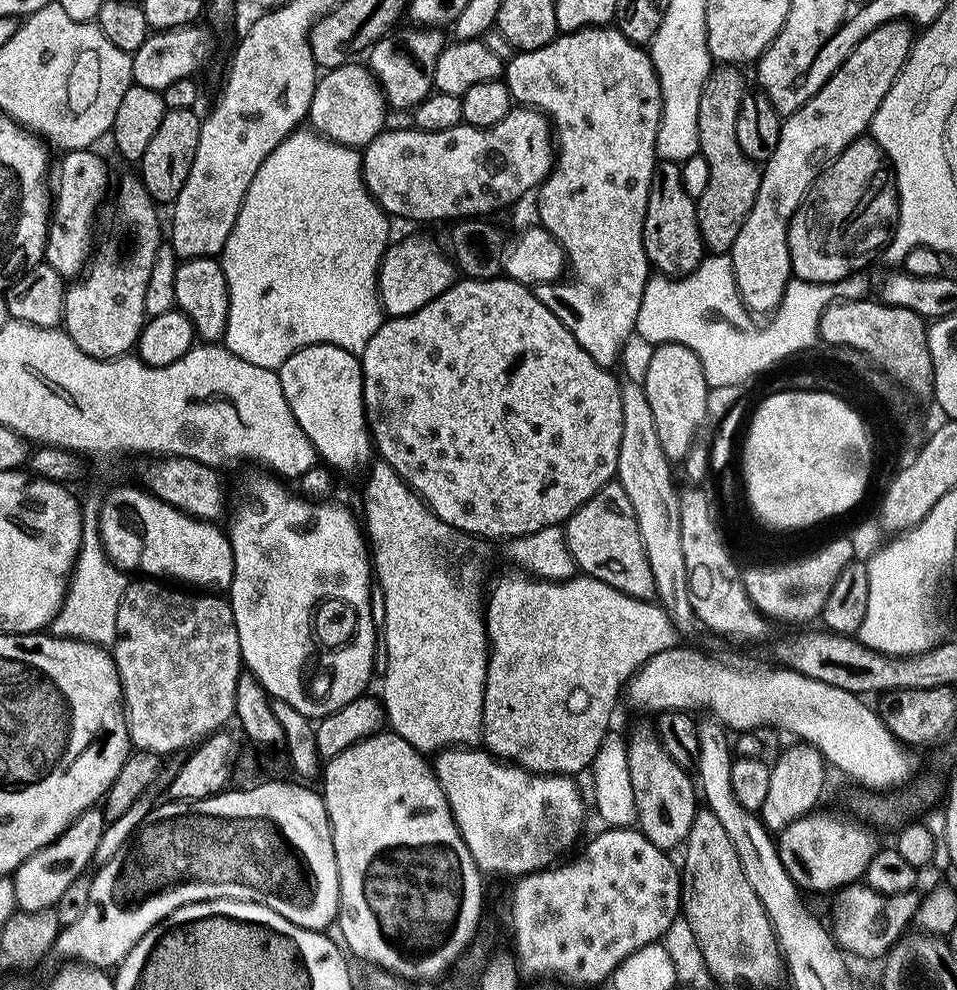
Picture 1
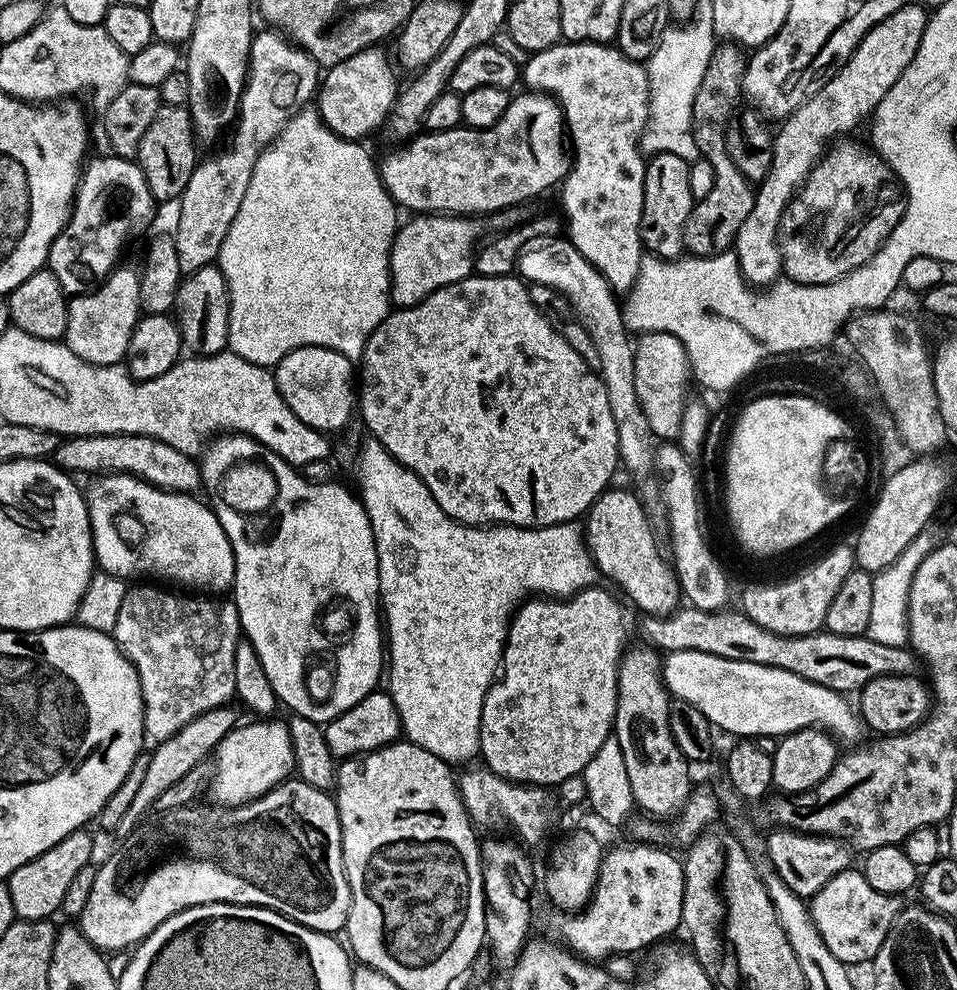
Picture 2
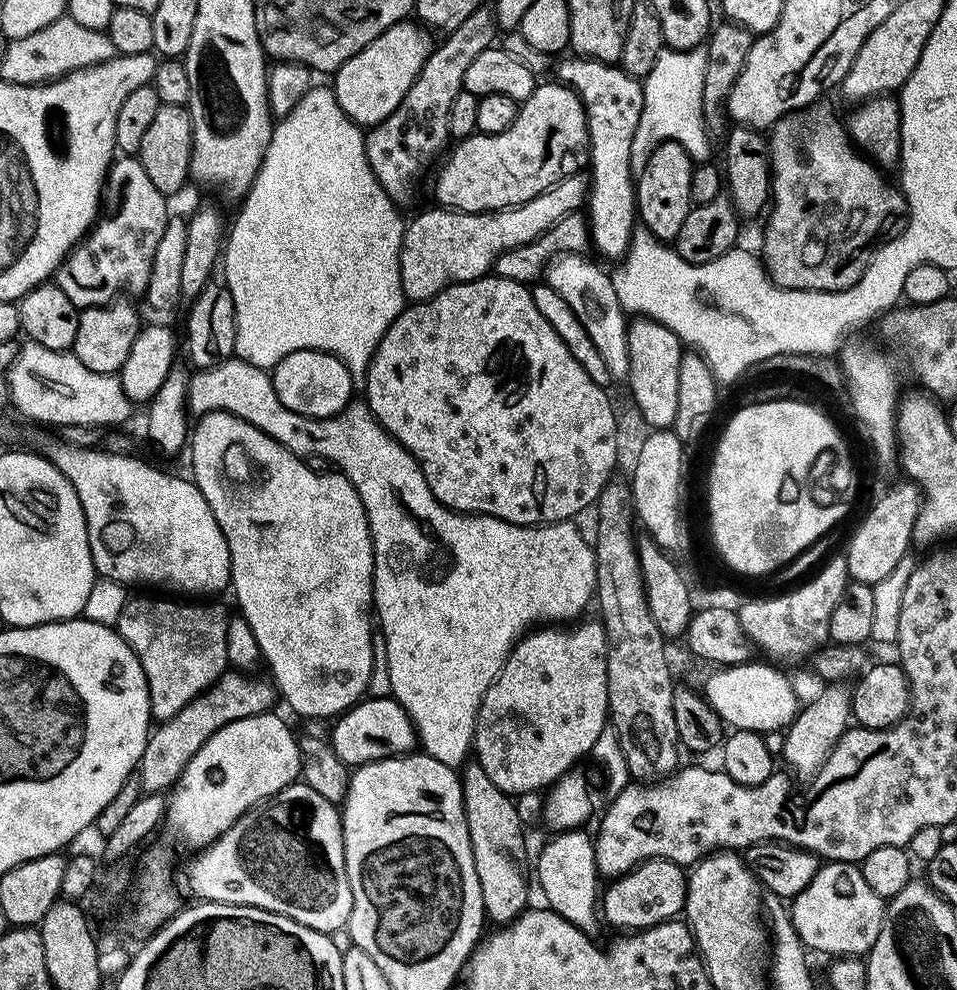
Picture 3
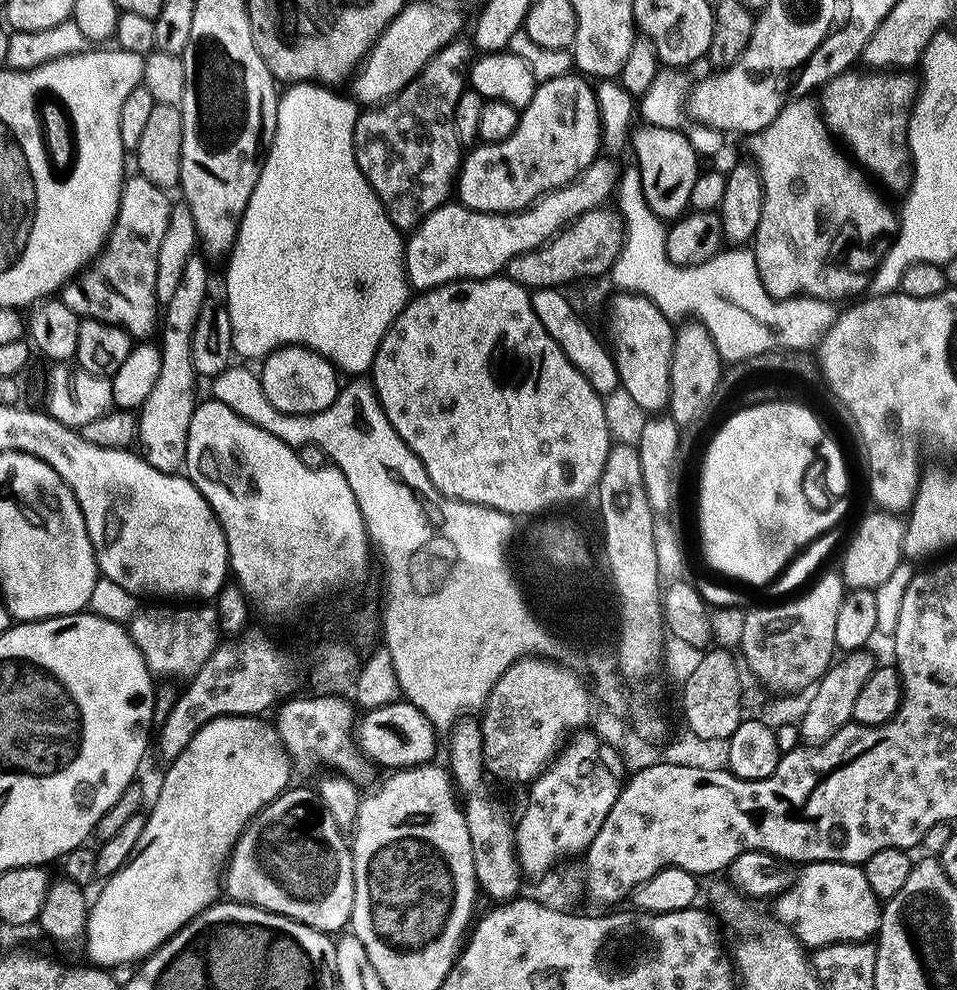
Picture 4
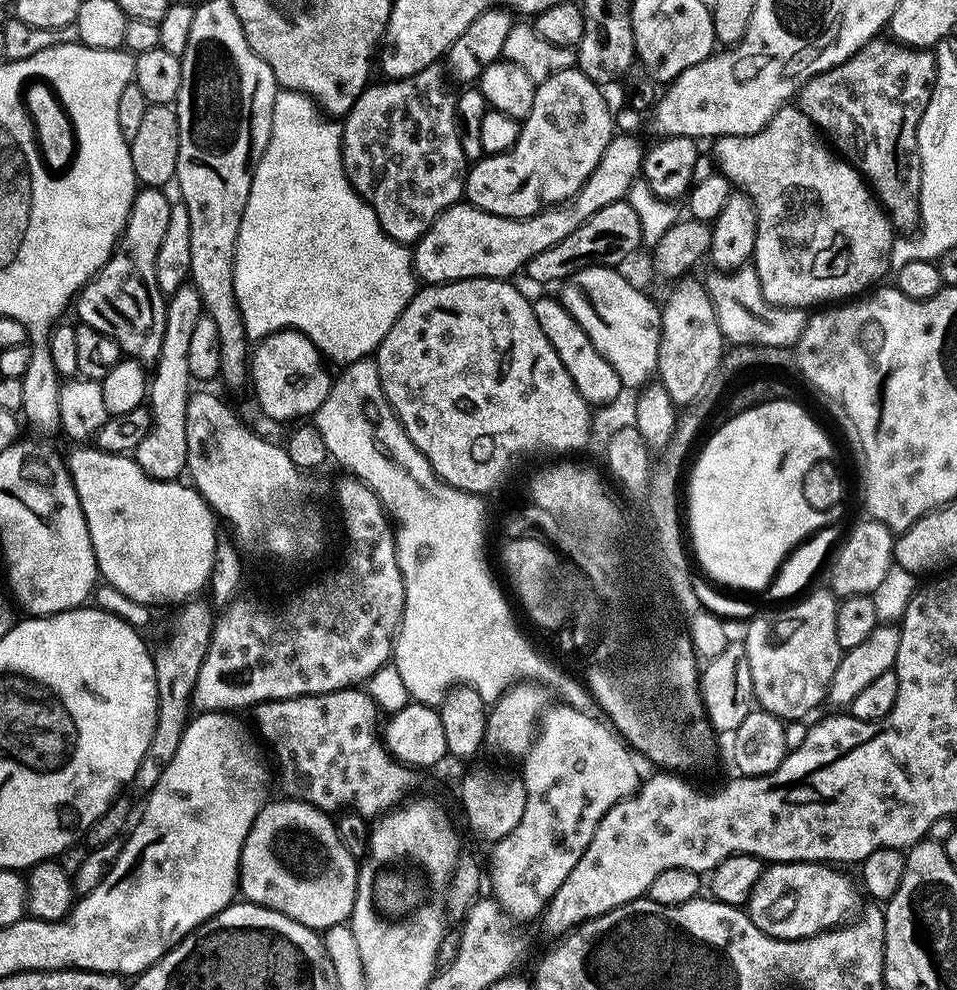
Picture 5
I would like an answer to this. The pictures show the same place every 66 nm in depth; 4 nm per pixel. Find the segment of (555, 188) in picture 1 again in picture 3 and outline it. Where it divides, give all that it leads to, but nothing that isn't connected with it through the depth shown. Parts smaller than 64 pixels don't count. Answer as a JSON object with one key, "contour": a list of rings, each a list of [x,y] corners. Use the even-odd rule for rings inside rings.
{"contour":[[[573,55],[560,64],[559,83],[579,92],[588,113],[591,189],[586,199],[586,217],[590,225],[591,243],[608,240],[609,261],[616,262],[627,252],[638,220],[636,185],[630,166],[631,139],[640,121],[643,90],[639,79],[624,72],[616,64],[604,64],[587,56]]]}

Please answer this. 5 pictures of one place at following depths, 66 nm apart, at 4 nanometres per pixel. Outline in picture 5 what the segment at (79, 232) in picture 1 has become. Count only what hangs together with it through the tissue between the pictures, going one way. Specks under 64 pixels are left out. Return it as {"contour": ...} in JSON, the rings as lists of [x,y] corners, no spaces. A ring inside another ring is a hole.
{"contour":[[[145,187],[137,191],[115,251],[74,300],[75,319],[79,323],[106,333],[125,357],[141,362],[154,362],[158,358],[166,330],[166,294],[159,288],[155,273],[158,250],[166,238],[166,226],[170,226],[174,207],[166,193]]]}

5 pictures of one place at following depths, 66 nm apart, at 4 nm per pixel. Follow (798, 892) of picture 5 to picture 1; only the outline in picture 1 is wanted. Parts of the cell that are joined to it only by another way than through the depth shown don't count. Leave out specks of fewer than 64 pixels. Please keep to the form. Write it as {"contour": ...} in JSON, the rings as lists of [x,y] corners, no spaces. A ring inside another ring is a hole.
{"contour":[[[863,882],[849,884],[835,893],[836,921],[830,924],[830,931],[845,953],[853,957],[861,956],[864,960],[872,960],[875,956],[883,958],[887,956],[889,948],[905,935],[906,929],[915,921],[920,898],[921,893],[916,890],[883,896]]]}

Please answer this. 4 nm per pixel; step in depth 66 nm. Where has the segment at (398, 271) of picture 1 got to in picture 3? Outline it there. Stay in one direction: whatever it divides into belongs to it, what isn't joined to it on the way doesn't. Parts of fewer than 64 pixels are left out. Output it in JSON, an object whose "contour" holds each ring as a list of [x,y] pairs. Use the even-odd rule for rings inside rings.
{"contour":[[[569,173],[560,181],[552,184],[542,194],[530,198],[530,202],[520,204],[516,208],[503,208],[501,212],[462,212],[445,210],[440,206],[432,206],[429,212],[416,216],[407,225],[404,241],[400,247],[400,277],[404,287],[404,295],[409,301],[419,302],[437,296],[449,284],[461,284],[467,280],[478,280],[493,271],[497,258],[505,249],[522,247],[539,239],[547,229],[571,212],[579,211],[586,202],[591,189],[591,179],[587,173]]]}

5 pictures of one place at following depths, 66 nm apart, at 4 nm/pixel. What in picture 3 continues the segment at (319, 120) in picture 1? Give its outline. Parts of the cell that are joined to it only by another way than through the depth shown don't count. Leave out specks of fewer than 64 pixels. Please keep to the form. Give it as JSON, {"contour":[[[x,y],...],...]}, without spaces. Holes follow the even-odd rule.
{"contour":[[[401,22],[390,26],[370,46],[350,58],[334,73],[336,81],[330,84],[336,93],[338,106],[357,126],[375,126],[385,120],[406,98],[416,75],[434,49],[433,33],[419,23]]]}

